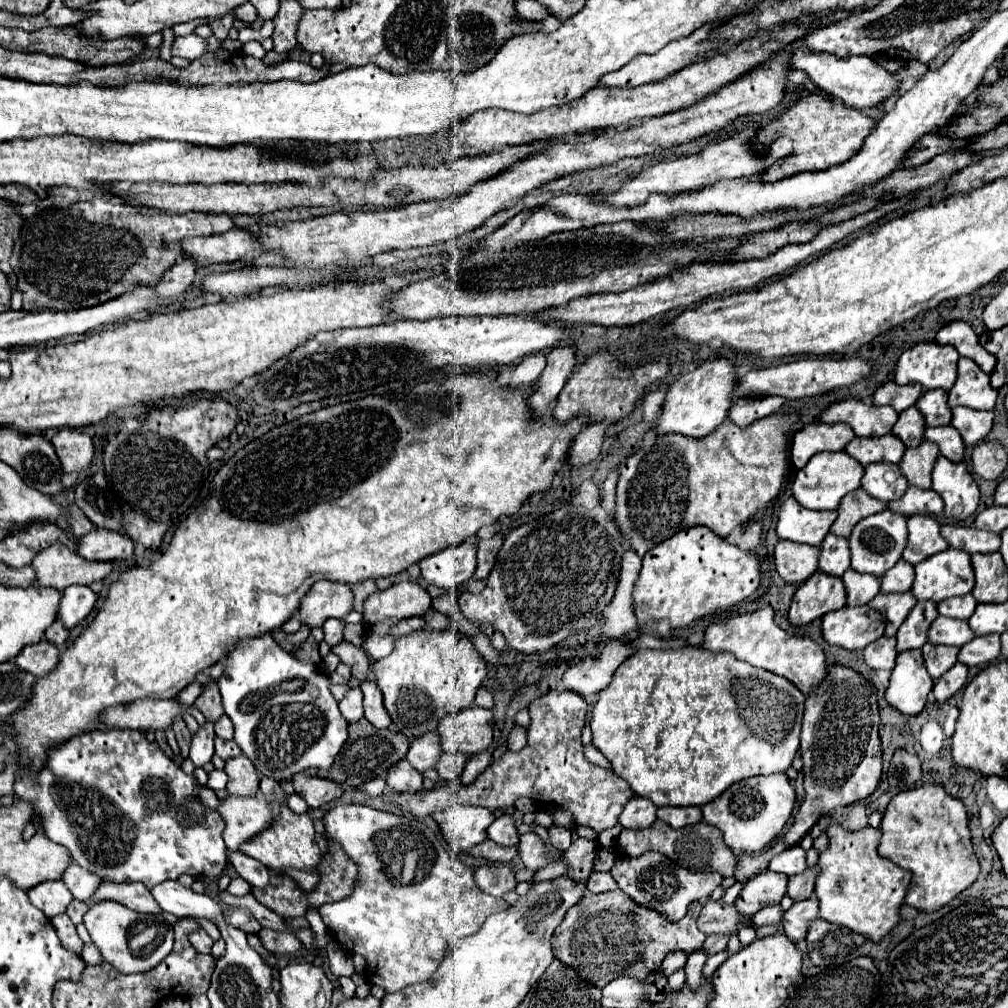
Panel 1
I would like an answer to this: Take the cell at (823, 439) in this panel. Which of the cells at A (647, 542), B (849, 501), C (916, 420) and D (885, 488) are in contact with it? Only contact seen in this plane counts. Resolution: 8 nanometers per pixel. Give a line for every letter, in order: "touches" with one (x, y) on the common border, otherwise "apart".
A: touches (788, 449)
B: apart
C: apart
D: apart

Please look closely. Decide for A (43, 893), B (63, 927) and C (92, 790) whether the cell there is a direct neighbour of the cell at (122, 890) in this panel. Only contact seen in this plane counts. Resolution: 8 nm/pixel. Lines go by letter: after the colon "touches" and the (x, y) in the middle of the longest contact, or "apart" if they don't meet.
A: apart
B: apart
C: touches (128, 881)

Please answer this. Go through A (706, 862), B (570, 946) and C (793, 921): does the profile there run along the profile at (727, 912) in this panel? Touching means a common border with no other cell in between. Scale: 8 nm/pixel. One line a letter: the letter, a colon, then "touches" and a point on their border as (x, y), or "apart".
A: apart
B: touches (696, 921)
C: apart

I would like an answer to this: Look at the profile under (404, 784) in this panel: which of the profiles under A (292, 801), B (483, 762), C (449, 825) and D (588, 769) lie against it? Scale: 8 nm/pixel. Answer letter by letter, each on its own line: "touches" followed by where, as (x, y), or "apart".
A: apart
B: apart
C: apart
D: touches (405, 792)

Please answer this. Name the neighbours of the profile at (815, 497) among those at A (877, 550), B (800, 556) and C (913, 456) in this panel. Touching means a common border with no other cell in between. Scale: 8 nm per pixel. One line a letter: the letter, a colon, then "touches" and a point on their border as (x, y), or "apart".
A: apart
B: apart
C: apart

